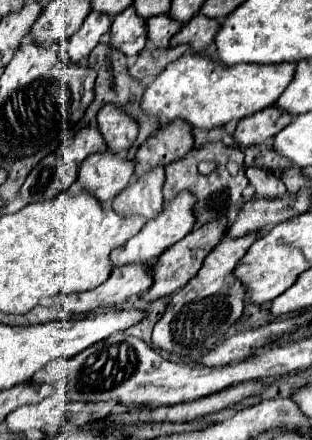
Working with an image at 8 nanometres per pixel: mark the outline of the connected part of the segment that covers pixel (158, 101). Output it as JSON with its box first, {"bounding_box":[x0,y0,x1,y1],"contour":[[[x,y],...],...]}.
{"bounding_box":[140,54,296,130],"contour":[[[184,54],[166,66],[166,70],[146,88],[140,108],[146,116],[156,118],[162,128],[174,120],[184,120],[198,130],[220,128],[230,120],[240,120],[272,106],[290,84],[294,68],[296,63],[224,66],[200,54]]]}

